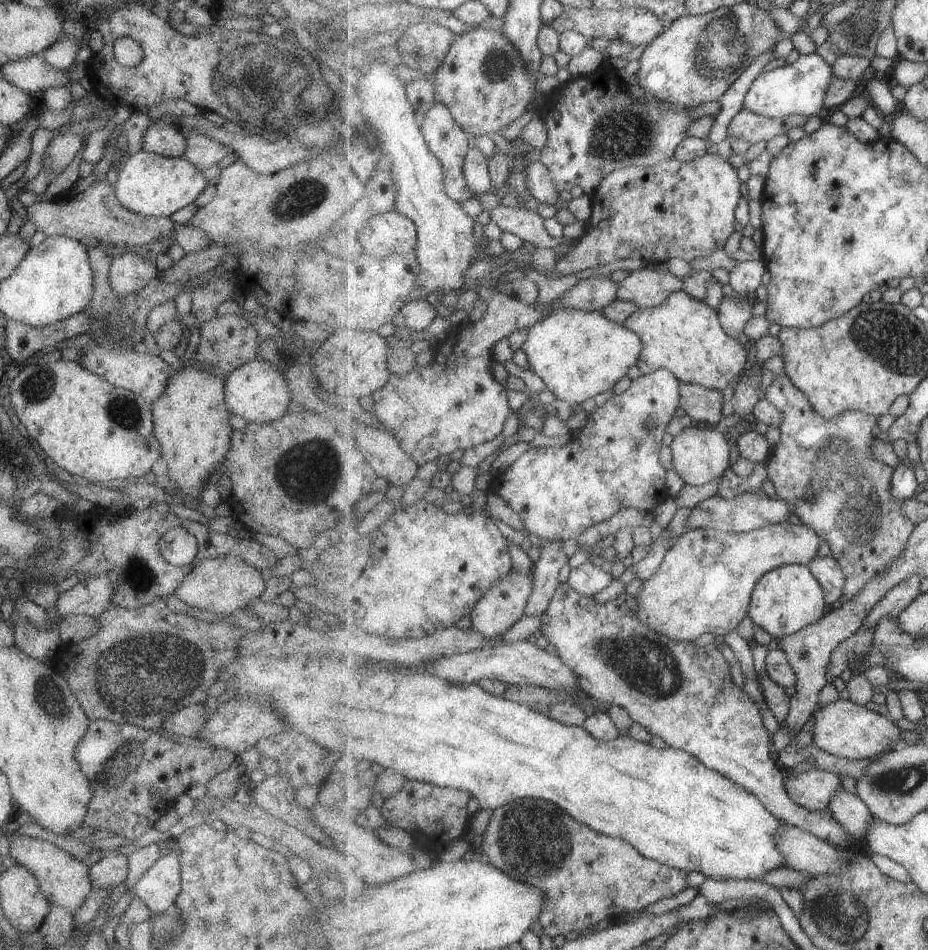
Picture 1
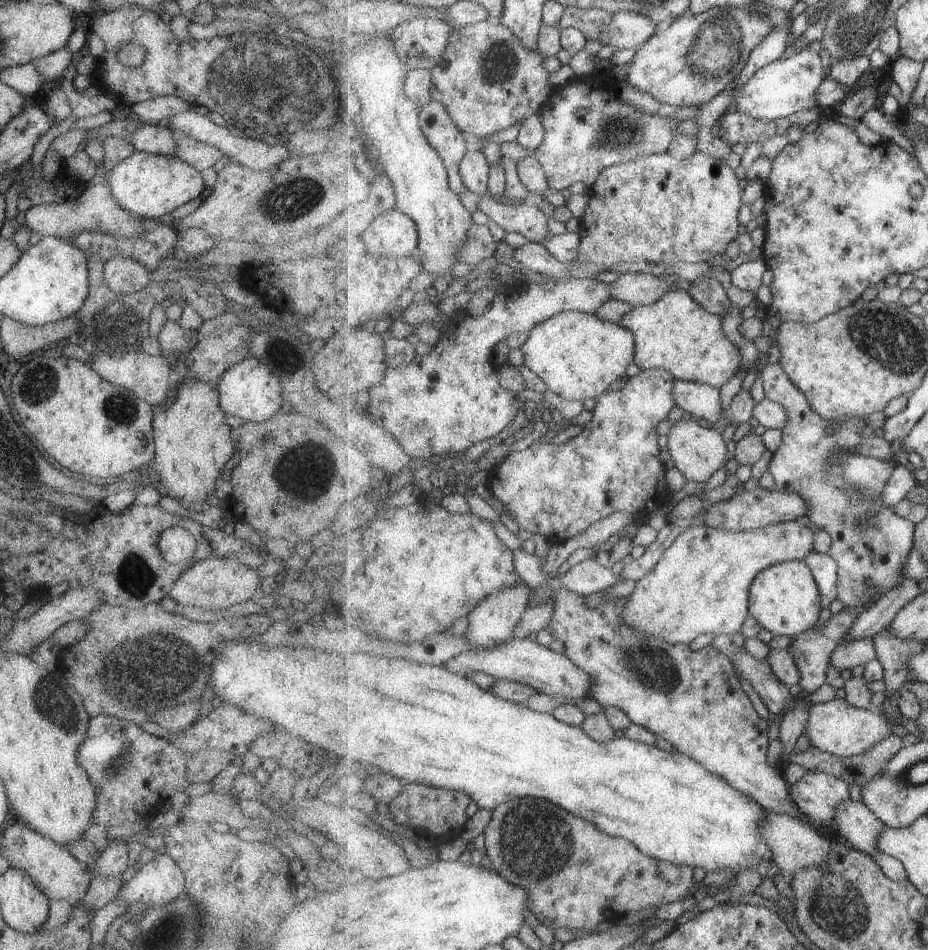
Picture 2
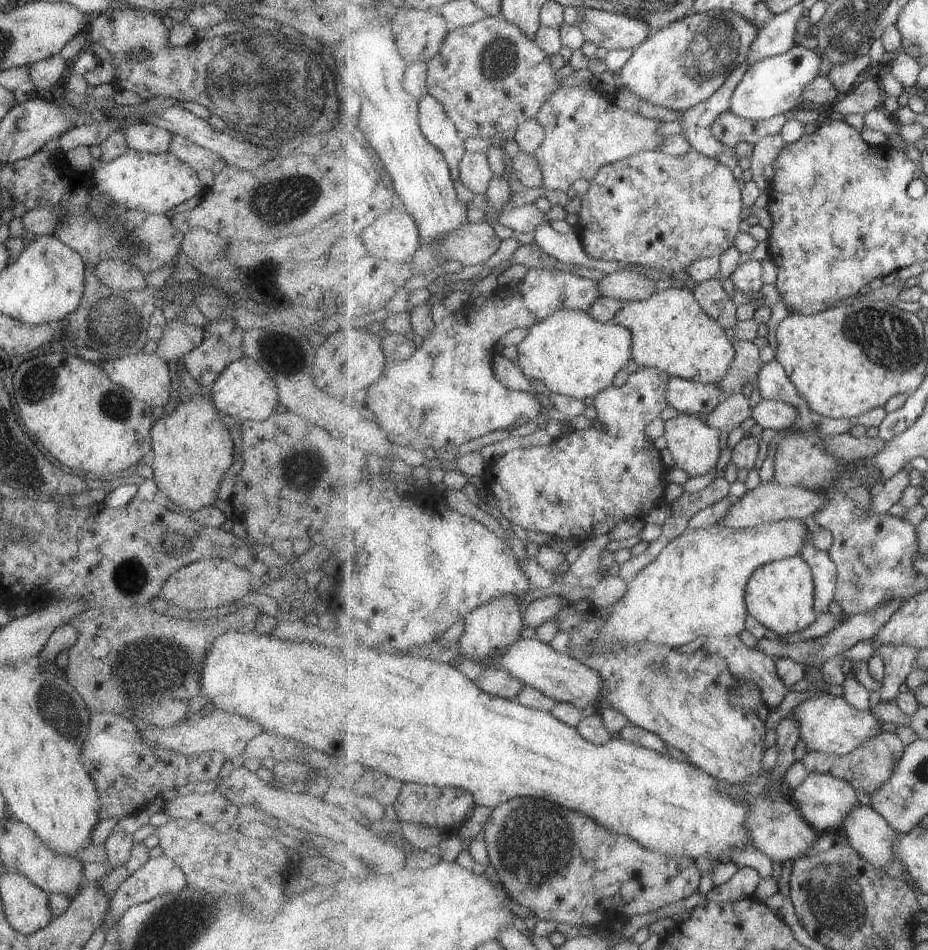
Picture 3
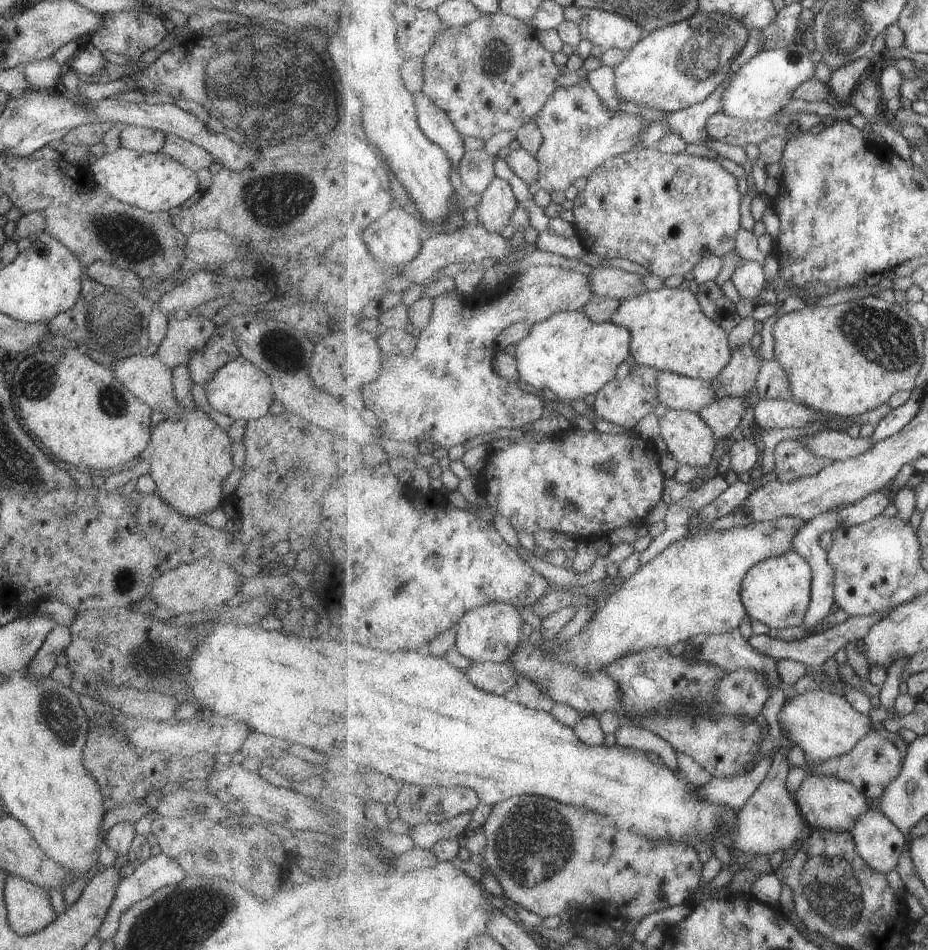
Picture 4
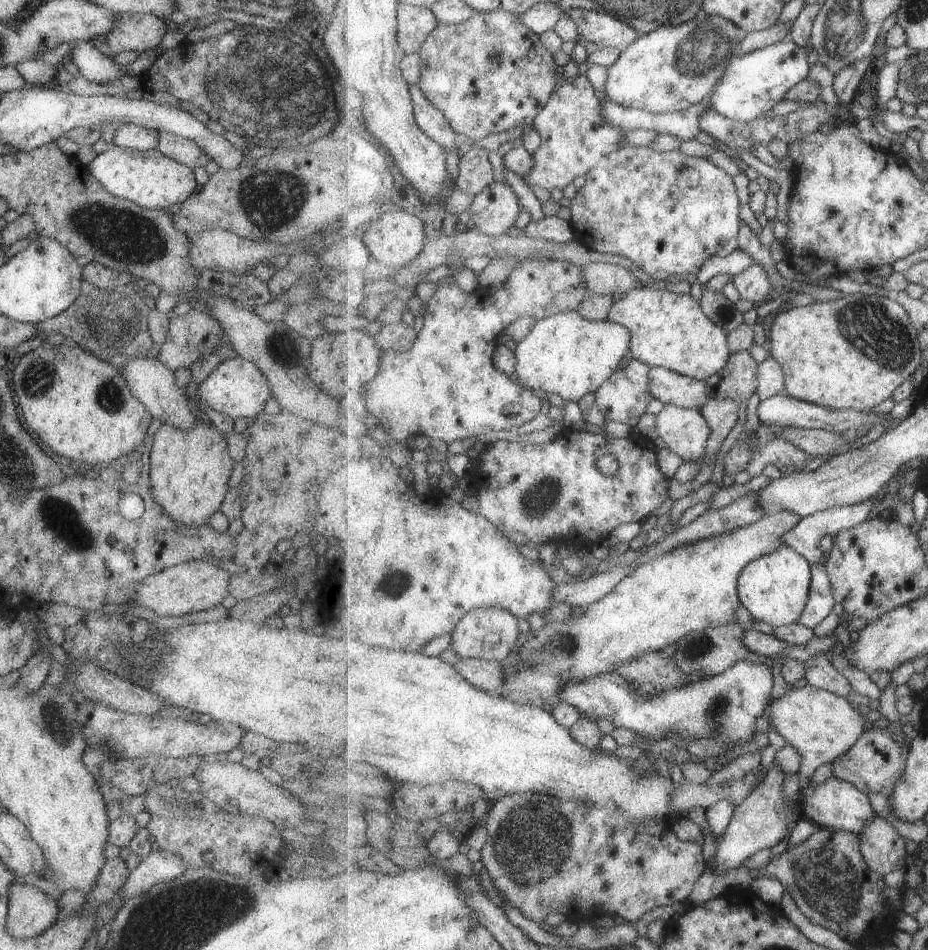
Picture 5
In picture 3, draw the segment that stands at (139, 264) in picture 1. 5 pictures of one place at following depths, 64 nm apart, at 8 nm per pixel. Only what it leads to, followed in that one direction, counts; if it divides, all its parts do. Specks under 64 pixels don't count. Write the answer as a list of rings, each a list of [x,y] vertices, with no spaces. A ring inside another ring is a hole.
[[[105,259],[93,266],[96,277],[110,289],[138,291],[146,287],[145,274],[136,266],[115,259]]]

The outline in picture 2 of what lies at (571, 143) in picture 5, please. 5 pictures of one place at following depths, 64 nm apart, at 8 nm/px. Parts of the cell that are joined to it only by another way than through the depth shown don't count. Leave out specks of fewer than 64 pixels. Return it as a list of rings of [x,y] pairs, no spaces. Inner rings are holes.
[[[573,79],[573,84],[565,83],[549,96],[547,106],[543,106],[542,123],[546,135],[543,144],[535,151],[534,156],[543,165],[552,190],[565,190],[575,182],[582,182],[589,190],[598,181],[598,176],[606,169],[621,163],[636,161],[638,158],[649,155],[662,155],[669,153],[671,143],[675,140],[679,122],[670,117],[658,116],[640,109],[634,101],[623,104],[617,94],[609,88],[595,88],[585,80]]]

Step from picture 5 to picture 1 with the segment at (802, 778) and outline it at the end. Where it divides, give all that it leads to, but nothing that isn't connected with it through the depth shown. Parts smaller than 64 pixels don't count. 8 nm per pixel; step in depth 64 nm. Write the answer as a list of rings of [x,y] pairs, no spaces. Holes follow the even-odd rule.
[[[839,699],[834,703],[819,707],[813,714],[813,720],[816,722],[813,743],[830,755],[850,761],[873,759],[892,747],[895,749],[903,745],[903,730],[891,720],[891,717],[867,710],[864,705],[851,700]]]

